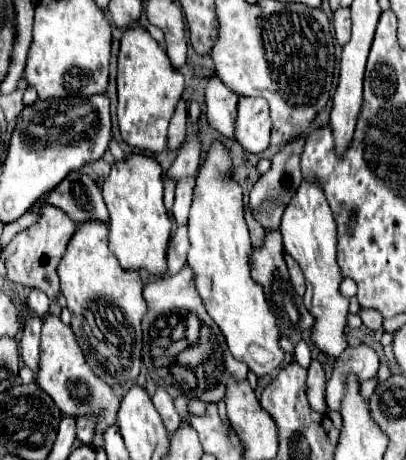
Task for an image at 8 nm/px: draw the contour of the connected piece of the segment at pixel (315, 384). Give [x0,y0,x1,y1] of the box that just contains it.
[308,359,328,415]

